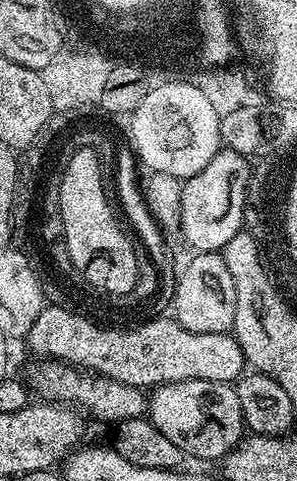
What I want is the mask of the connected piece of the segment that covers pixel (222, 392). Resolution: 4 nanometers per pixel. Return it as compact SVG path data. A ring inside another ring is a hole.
M175 381L162 383L150 390L147 395L147 418L150 423L163 433L186 456L194 455L197 459L224 460L225 456L237 448L246 434L245 418L239 409L237 388L233 383L220 383L219 381Z

